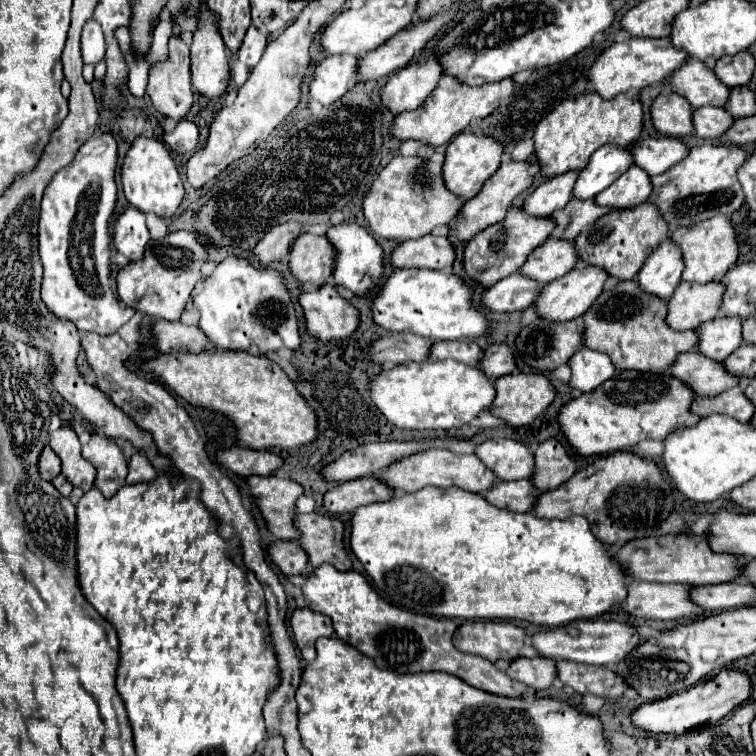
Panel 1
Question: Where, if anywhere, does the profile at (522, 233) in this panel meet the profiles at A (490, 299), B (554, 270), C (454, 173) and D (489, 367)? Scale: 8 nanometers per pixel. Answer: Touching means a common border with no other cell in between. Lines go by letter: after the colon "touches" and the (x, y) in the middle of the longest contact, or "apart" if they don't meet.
A: touches (502, 279)
B: touches (532, 252)
C: apart
D: apart

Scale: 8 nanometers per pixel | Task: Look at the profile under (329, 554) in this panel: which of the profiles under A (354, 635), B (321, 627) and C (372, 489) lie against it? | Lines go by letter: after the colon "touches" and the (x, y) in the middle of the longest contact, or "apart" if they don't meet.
A: touches (334, 567)
B: apart
C: touches (329, 513)

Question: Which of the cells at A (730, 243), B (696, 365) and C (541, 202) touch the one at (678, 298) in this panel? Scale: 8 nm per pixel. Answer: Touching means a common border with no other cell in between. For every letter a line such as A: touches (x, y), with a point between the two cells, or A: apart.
A: touches (700, 283)
B: apart
C: apart

